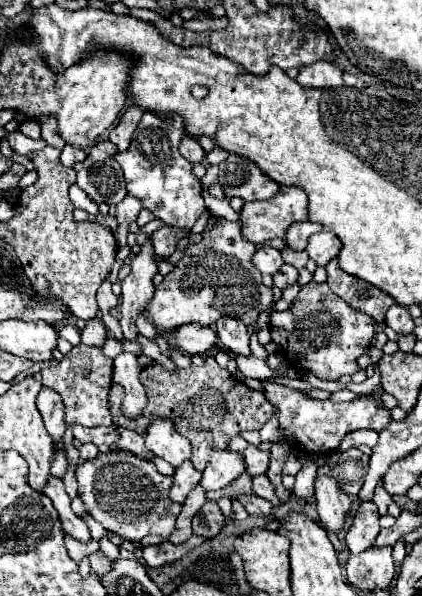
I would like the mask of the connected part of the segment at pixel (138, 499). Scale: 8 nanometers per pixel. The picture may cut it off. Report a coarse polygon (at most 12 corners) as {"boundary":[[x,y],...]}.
{"boundary":[[128,451],[76,469],[78,497],[110,533],[168,539],[172,477]]}

